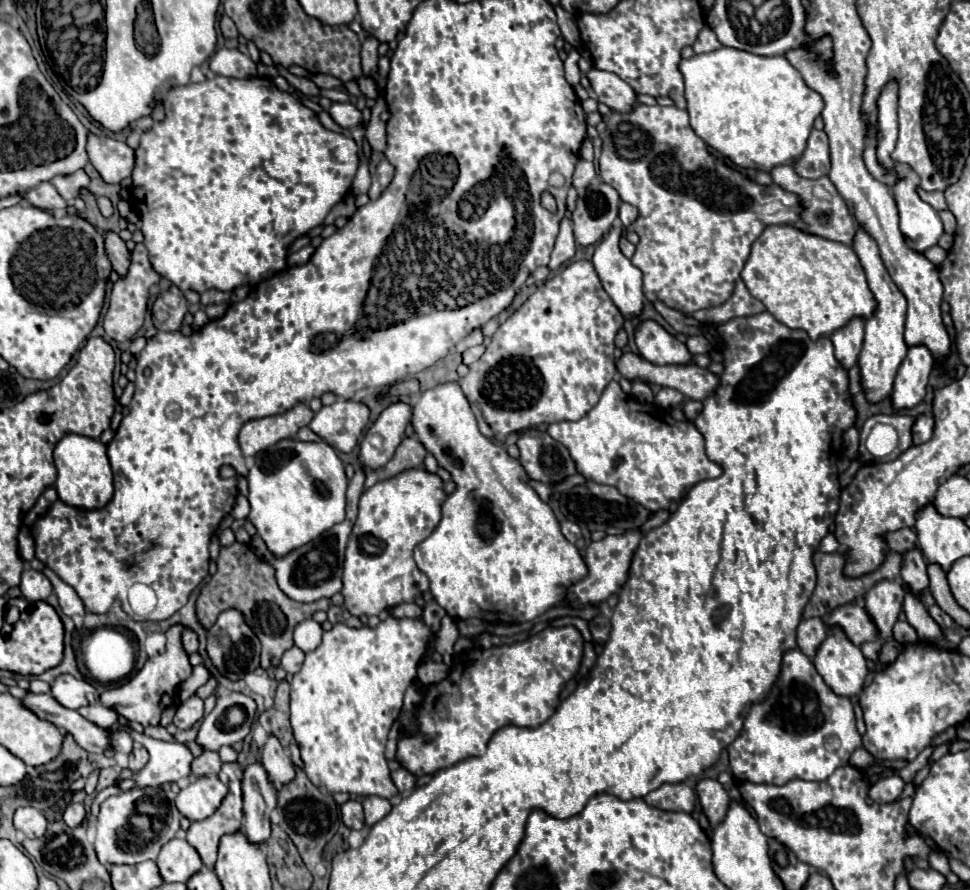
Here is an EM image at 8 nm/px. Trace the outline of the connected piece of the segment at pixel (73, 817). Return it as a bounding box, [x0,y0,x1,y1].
[62,802,86,828]

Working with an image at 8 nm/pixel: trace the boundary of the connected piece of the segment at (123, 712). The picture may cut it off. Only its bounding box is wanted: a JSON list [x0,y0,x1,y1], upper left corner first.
[100,624,192,728]

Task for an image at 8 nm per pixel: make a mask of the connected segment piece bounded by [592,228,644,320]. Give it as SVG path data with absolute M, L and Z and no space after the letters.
M612 228L612 232L608 232L608 236L598 244L592 264L602 280L602 286L606 290L606 294L612 298L612 302L616 304L616 308L622 312L624 318L636 318L642 314L644 308L644 290L642 290L642 272L620 252L618 248L618 240L620 240L620 228Z

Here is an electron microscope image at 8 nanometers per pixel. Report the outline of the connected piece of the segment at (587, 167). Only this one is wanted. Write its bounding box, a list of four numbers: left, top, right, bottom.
[574,160,596,190]

